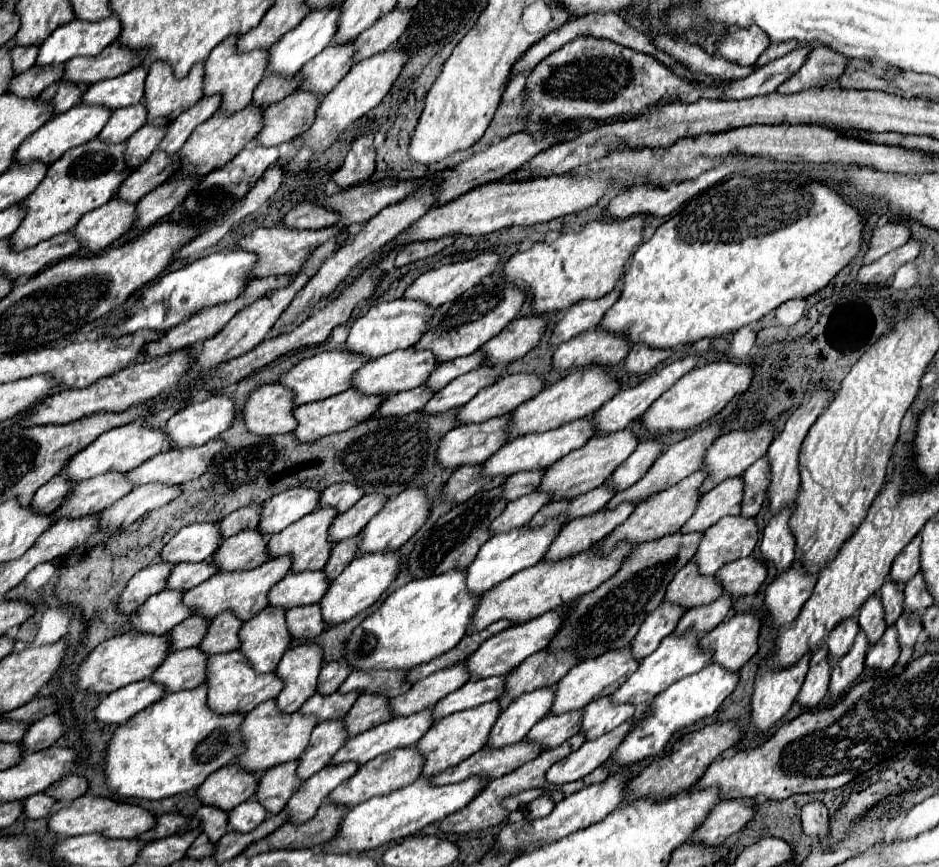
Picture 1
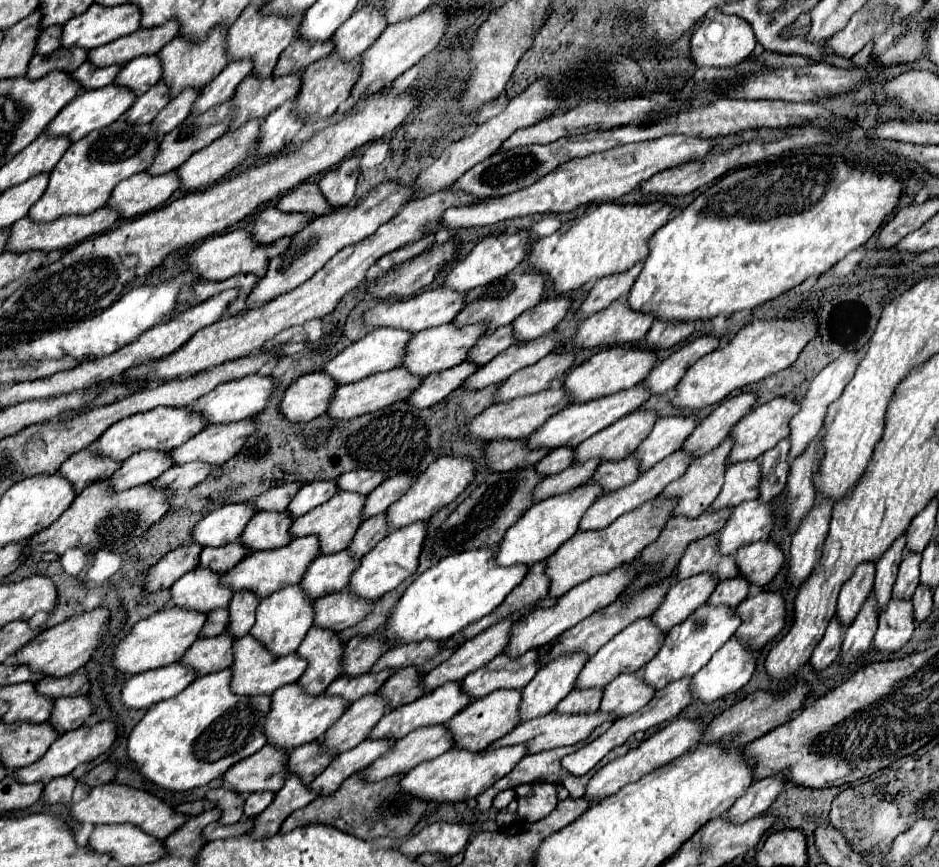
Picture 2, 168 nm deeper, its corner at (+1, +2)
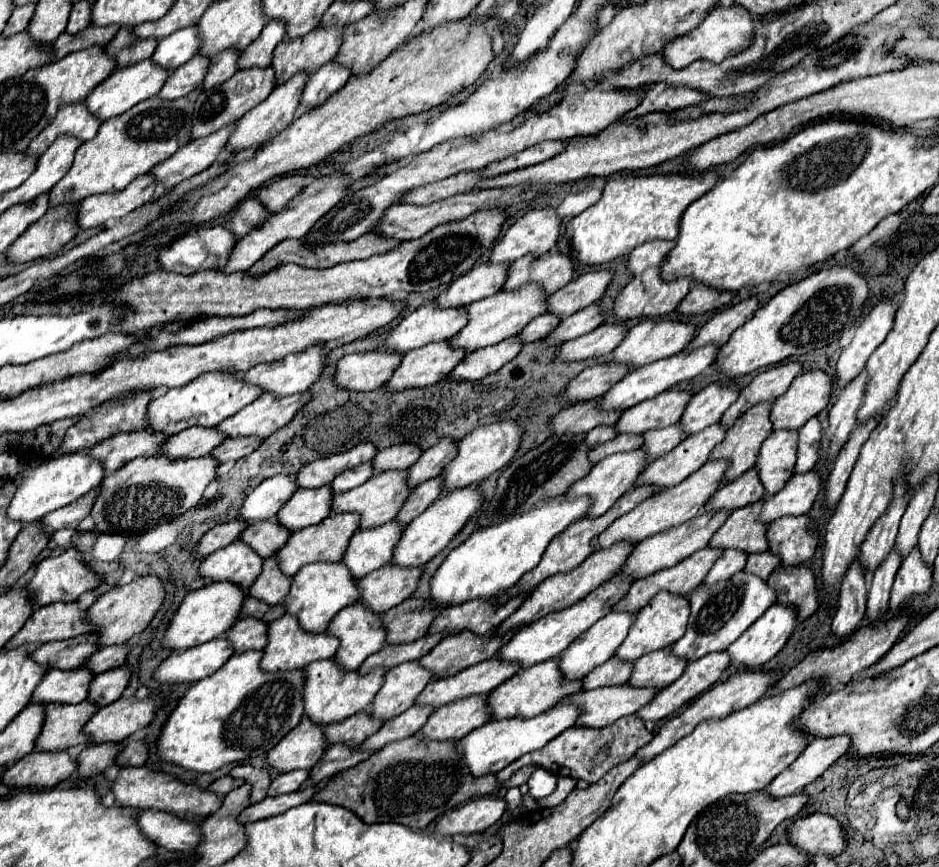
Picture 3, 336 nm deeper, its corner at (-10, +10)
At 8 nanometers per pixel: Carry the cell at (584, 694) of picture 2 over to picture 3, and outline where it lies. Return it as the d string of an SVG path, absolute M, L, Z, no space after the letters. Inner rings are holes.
M609 658L605 664L601 664L583 678L583 690L625 684L629 680L629 674L631 674L631 662L619 662L615 658Z

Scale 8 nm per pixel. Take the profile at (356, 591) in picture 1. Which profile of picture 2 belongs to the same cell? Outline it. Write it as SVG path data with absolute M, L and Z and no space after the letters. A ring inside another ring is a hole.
M416 522L416 524L408 524L400 530L392 530L374 550L370 550L364 558L360 568L354 572L354 576L350 578L348 590L360 598L368 598L368 600L378 600L382 598L386 592L394 590L398 584L402 584L408 576L412 576L418 568L418 558L422 552L422 544L426 538L426 528L428 522Z

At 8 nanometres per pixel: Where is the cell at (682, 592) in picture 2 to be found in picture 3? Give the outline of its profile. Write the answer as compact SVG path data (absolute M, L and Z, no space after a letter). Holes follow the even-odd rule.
M725 550L719 560L713 564L713 568L709 570L709 574L705 576L703 580L703 586L711 588L711 584L719 584L723 580L729 580L735 572L741 572L743 566L745 566L745 560L747 560L747 554L743 552L735 552L735 550Z

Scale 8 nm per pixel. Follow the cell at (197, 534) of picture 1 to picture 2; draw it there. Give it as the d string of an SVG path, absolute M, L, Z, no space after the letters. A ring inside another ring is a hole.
M250 502L222 506L196 524L192 542L198 542L202 546L230 544L242 536L248 520L254 514L256 508L252 508Z

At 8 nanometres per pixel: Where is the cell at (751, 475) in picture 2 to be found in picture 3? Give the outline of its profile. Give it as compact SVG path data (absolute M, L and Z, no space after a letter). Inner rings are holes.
M773 432L763 444L755 460L755 470L759 474L759 480L765 488L765 494L775 494L783 484L793 476L791 468L795 466L795 432Z

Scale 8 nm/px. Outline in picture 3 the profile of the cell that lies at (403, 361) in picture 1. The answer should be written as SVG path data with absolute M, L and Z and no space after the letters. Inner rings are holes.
M527 284L527 288L521 288L519 292L497 292L491 298L483 298L475 304L465 306L467 312L467 324L465 328L461 328L451 340L449 346L453 350L465 350L465 352L475 352L479 348L485 346L493 346L505 338L517 336L531 318L545 314L547 312L547 296L543 296L539 292L539 288L535 288L535 284Z

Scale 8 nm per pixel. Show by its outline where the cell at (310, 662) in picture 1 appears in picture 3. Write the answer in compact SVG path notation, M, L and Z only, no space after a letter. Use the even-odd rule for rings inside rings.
M357 602L351 604L351 606L345 606L343 610L339 610L333 616L333 620L327 626L327 634L339 638L341 644L339 644L333 660L335 660L335 664L339 668L343 668L347 672L357 670L367 656L379 652L385 646L385 630L381 626L381 616L379 614L373 614L373 612L367 612L367 608L359 606Z

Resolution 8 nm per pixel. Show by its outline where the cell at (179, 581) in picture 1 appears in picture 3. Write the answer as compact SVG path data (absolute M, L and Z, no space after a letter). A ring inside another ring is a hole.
M267 520L263 524L247 526L237 540L249 544L261 558L269 558L269 556L273 556L275 550L279 550L287 542L289 534L291 532L285 530L283 526Z

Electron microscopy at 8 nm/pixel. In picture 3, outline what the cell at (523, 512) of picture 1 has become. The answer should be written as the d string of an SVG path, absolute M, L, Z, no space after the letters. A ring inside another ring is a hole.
M619 434L615 436L613 440L609 440L607 444L601 444L599 448L593 448L589 452L589 462L591 464L597 464L599 460L611 456L611 454L617 454L617 452L631 452L635 450L637 446L641 446L641 434L635 436L635 434Z

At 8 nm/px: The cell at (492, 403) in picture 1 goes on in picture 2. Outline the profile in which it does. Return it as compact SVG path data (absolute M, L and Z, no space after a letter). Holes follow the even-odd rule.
M548 354L532 366L512 374L496 392L496 402L510 402L512 398L536 394L550 388L554 378L562 378L574 364L574 354Z

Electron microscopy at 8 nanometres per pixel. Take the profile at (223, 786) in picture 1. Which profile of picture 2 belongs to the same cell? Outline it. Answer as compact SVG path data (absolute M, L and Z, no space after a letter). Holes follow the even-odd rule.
M270 744L264 746L260 752L252 754L248 760L242 760L234 764L226 774L224 780L242 796L252 794L252 792L278 792L284 786L284 780L288 776L288 752L280 752L280 748L272 748Z

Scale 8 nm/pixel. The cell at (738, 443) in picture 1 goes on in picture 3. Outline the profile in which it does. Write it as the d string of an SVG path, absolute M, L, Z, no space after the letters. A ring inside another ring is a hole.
M821 372L799 374L791 388L771 406L771 422L775 430L799 430L809 418L817 416L829 402L831 378Z

